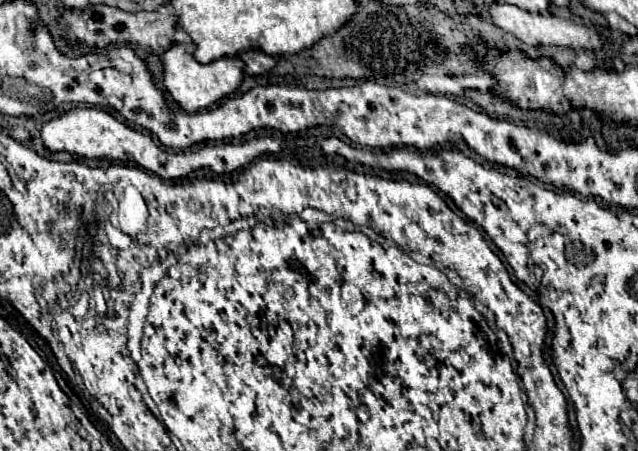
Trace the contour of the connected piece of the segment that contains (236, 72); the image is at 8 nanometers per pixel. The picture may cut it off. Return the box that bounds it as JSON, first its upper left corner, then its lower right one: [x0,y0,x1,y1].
[161,42,243,112]

